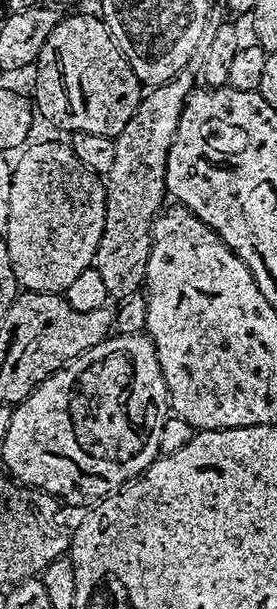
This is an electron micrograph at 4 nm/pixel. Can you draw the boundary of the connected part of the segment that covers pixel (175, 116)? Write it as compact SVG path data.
M191 68L184 69L169 81L163 81L143 98L136 113L116 136L114 164L103 178L106 215L102 239L96 248L94 268L102 275L109 294L123 295L137 292L148 276L148 256L152 250L152 222L161 210L166 190L164 176L168 166L168 152L182 115L182 107L192 93Z

